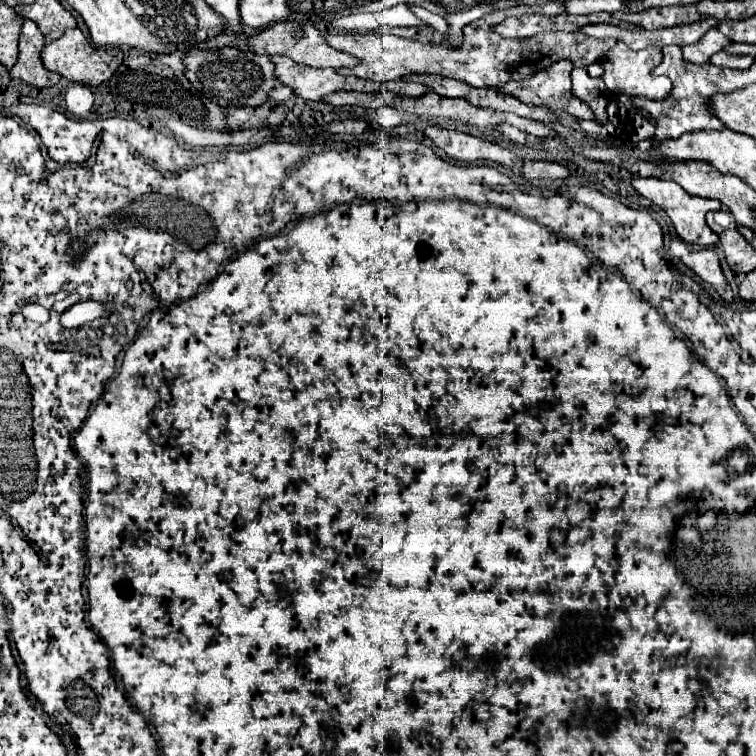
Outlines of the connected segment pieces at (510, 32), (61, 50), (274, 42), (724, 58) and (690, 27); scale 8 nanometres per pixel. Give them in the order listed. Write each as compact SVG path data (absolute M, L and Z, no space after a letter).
M506 17L500 25L494 27L496 33L500 33L502 37L526 37L524 25L520 23L520 17Z
M76 27L76 29L68 29L60 39L48 43L42 51L42 61L46 65L48 71L54 71L62 77L66 77L68 81L76 81L76 83L84 83L88 87L98 87L100 83L108 81L116 69L122 63L122 51L120 49L106 49L106 47L96 47L92 45L84 33Z
M282 21L282 23L274 23L270 27L266 27L264 31L252 35L252 37L246 37L246 35L238 35L238 33L220 33L220 35L214 35L206 41L206 45L210 49L220 49L220 47L238 47L238 49L248 49L252 53L258 53L258 55L274 55L274 53L280 53L280 55L286 55L290 59L294 59L296 63L302 63L302 65L308 65L308 67L332 67L332 69L340 69L340 67L352 67L356 65L356 59L348 53L340 53L336 49L332 49L324 37L320 37L320 31L310 25L310 23L298 23L298 21Z
M720 51L720 53L710 57L710 63L718 65L718 67L730 67L730 69L748 69L754 63L754 57L746 57L746 55L736 57L736 55L730 55L726 51Z
M700 19L700 21L694 21L694 23L680 25L680 37L682 37L684 45L696 43L696 41L700 41L700 37L702 37L708 29L712 29L714 25L718 25L716 19Z

